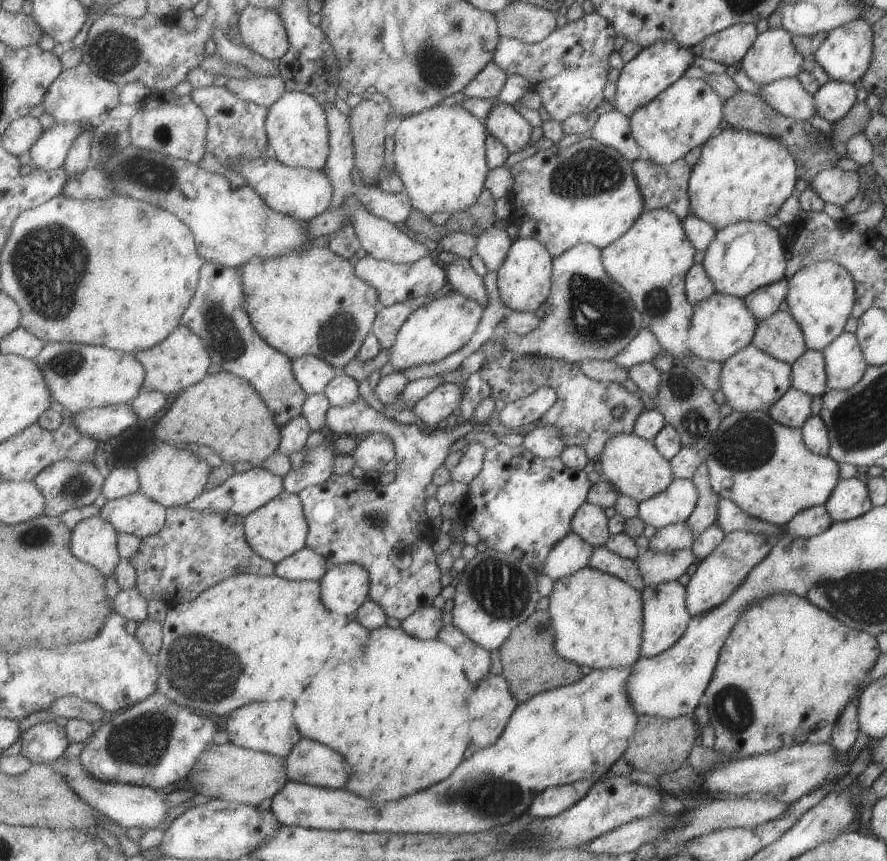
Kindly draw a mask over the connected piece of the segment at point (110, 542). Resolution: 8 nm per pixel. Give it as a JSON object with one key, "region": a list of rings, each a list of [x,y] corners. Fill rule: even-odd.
{"region":[[[102,516],[85,519],[72,529],[71,550],[83,562],[111,577],[122,561],[117,546],[118,530]]]}

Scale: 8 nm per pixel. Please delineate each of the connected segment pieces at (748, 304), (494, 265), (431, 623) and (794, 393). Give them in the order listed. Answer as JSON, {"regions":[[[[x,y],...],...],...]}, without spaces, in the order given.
{"regions":[[[[785,278],[773,284],[762,286],[752,290],[743,298],[743,304],[747,311],[752,314],[755,320],[769,318],[779,308],[779,304],[785,298],[788,287],[788,281]]],[[[495,228],[480,235],[478,254],[488,271],[498,272],[503,266],[515,241],[512,237],[508,230],[496,230]]],[[[421,607],[401,622],[401,628],[412,637],[437,639],[444,624],[444,612],[432,607]]],[[[789,387],[777,402],[769,408],[771,418],[783,426],[800,429],[811,416],[812,397],[796,388]]]]}

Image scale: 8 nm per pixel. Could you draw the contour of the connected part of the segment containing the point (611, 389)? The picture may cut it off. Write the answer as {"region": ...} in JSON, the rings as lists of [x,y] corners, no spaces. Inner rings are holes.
{"region":[[[505,349],[501,350],[498,356],[489,356],[479,369],[479,373],[492,388],[490,397],[495,401],[496,409],[487,423],[489,424],[489,432],[498,439],[507,436],[507,434],[525,436],[541,426],[555,427],[560,430],[567,447],[582,448],[589,459],[597,460],[606,443],[612,437],[634,432],[634,422],[639,413],[644,410],[643,403],[637,393],[628,392],[619,383],[587,378],[579,365],[567,361]],[[547,386],[553,387],[558,392],[558,399],[537,422],[532,422],[523,428],[507,428],[501,422],[501,412],[509,403],[527,398]],[[619,405],[625,407],[625,413],[619,420],[616,420],[611,416],[611,410]]]}

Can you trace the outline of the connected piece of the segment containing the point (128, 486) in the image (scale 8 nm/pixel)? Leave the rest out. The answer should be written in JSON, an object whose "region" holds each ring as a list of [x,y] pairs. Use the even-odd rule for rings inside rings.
{"region":[[[117,467],[106,471],[103,496],[107,500],[120,499],[142,490],[140,474],[136,468]]]}

